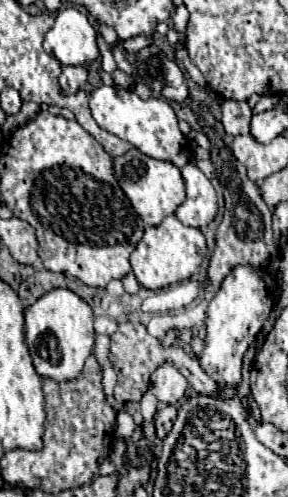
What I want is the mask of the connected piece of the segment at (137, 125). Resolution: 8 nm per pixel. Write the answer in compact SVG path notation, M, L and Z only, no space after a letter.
M99 87L91 91L89 97L89 109L97 125L113 135L117 135L123 141L129 141L133 147L137 147L141 153L169 161L177 167L183 167L189 163L191 153L189 153L189 143L185 135L177 127L177 117L171 105L165 99L159 97L149 97L141 99L135 91L131 89L113 89L113 87Z

